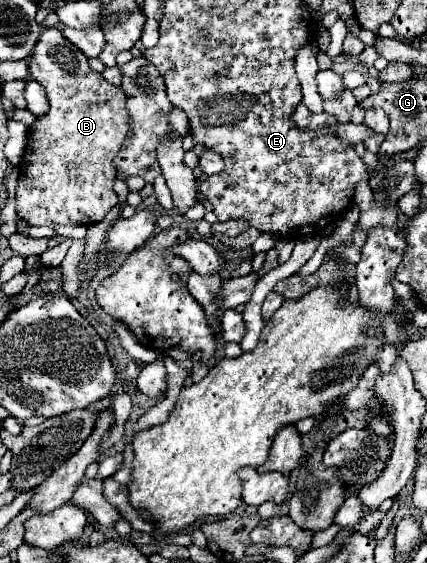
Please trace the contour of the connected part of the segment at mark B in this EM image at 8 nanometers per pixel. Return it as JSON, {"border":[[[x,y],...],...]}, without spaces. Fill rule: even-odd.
{"border":[[[46,28],[34,46],[30,76],[46,90],[50,110],[28,130],[28,144],[20,160],[16,210],[28,226],[80,222],[92,226],[118,204],[112,166],[130,124],[126,94],[108,84],[88,66],[88,58],[68,42],[58,28]]]}

